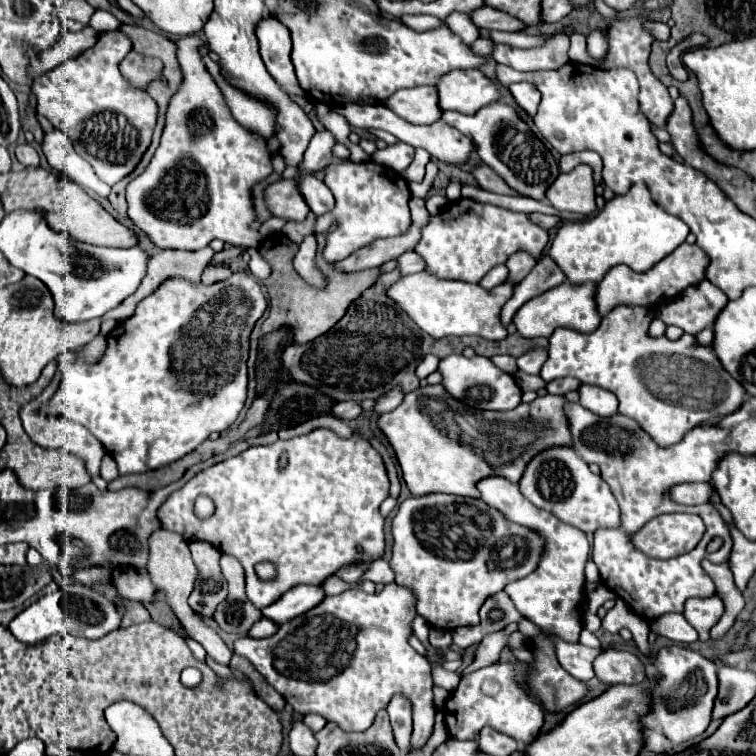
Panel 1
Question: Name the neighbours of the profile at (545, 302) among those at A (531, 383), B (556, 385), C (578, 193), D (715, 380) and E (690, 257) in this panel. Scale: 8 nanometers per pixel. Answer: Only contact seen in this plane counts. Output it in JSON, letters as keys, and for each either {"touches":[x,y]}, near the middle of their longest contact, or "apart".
{"A":"apart","B":"apart","C":"apart","D":{"touches":[575,330]},"E":{"touches":[594,303]}}

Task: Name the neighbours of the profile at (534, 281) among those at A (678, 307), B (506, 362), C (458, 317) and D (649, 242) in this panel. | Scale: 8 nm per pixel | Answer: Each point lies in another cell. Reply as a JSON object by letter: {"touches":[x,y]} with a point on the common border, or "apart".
{"A":"apart","B":"apart","C":{"touches":[501,308]},"D":{"touches":[557,266]}}

